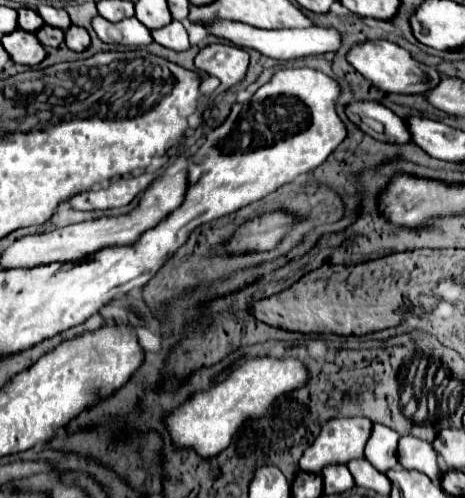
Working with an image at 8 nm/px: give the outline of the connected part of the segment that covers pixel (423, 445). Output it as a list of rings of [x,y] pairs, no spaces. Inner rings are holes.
[[[402,436],[398,440],[398,462],[406,470],[424,472],[432,482],[440,482],[438,454],[432,450],[432,444],[418,440],[414,436]]]

